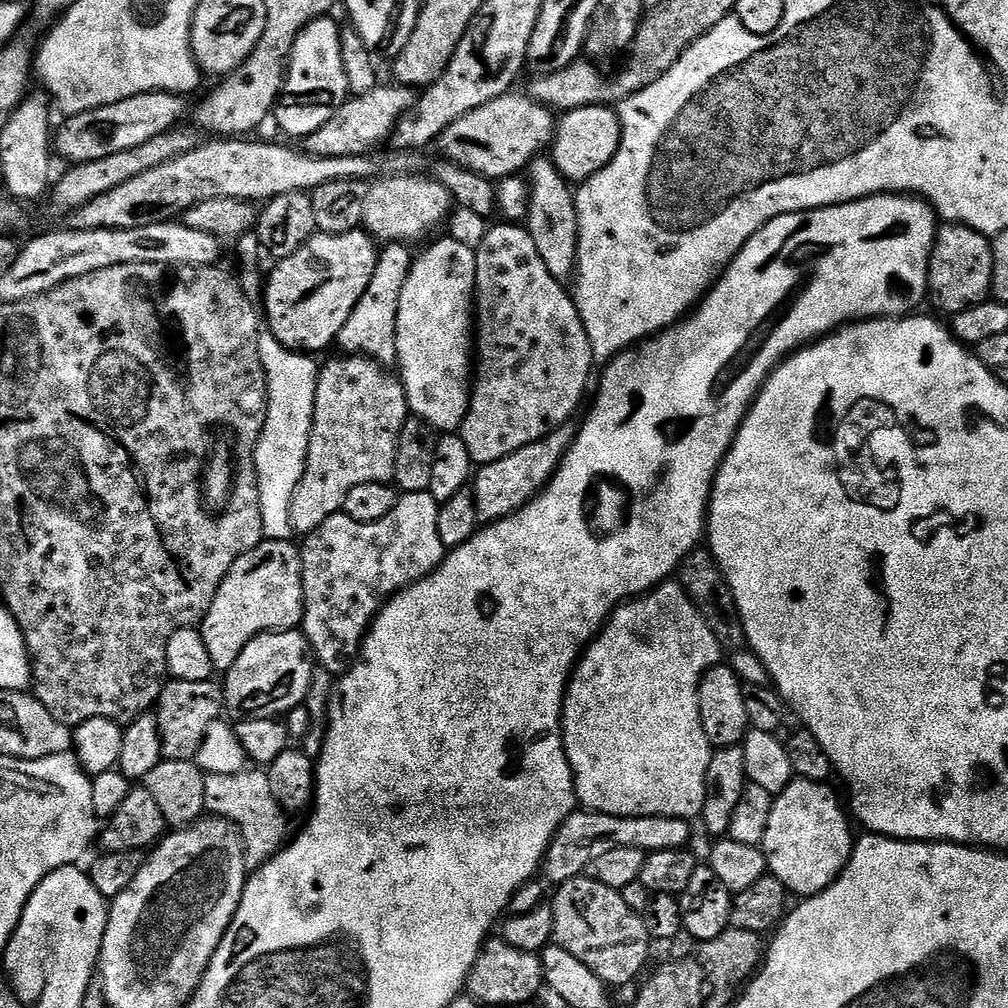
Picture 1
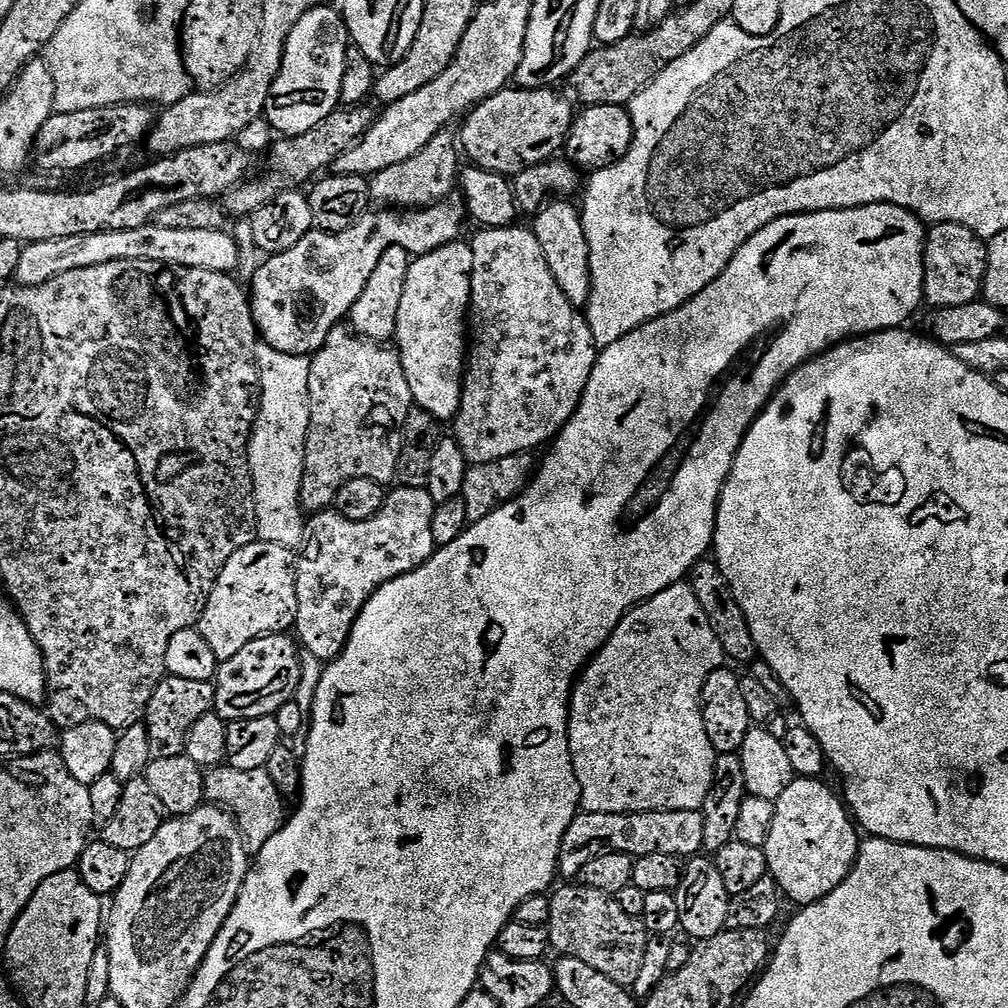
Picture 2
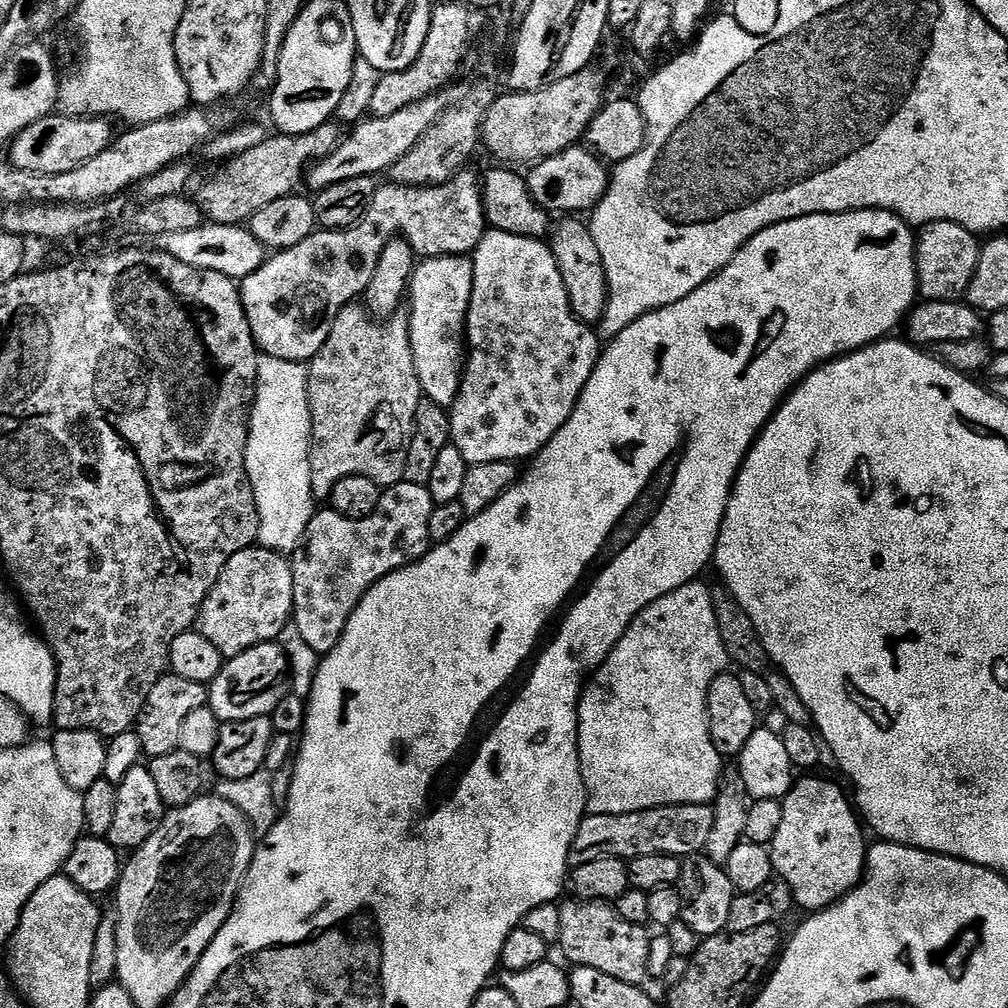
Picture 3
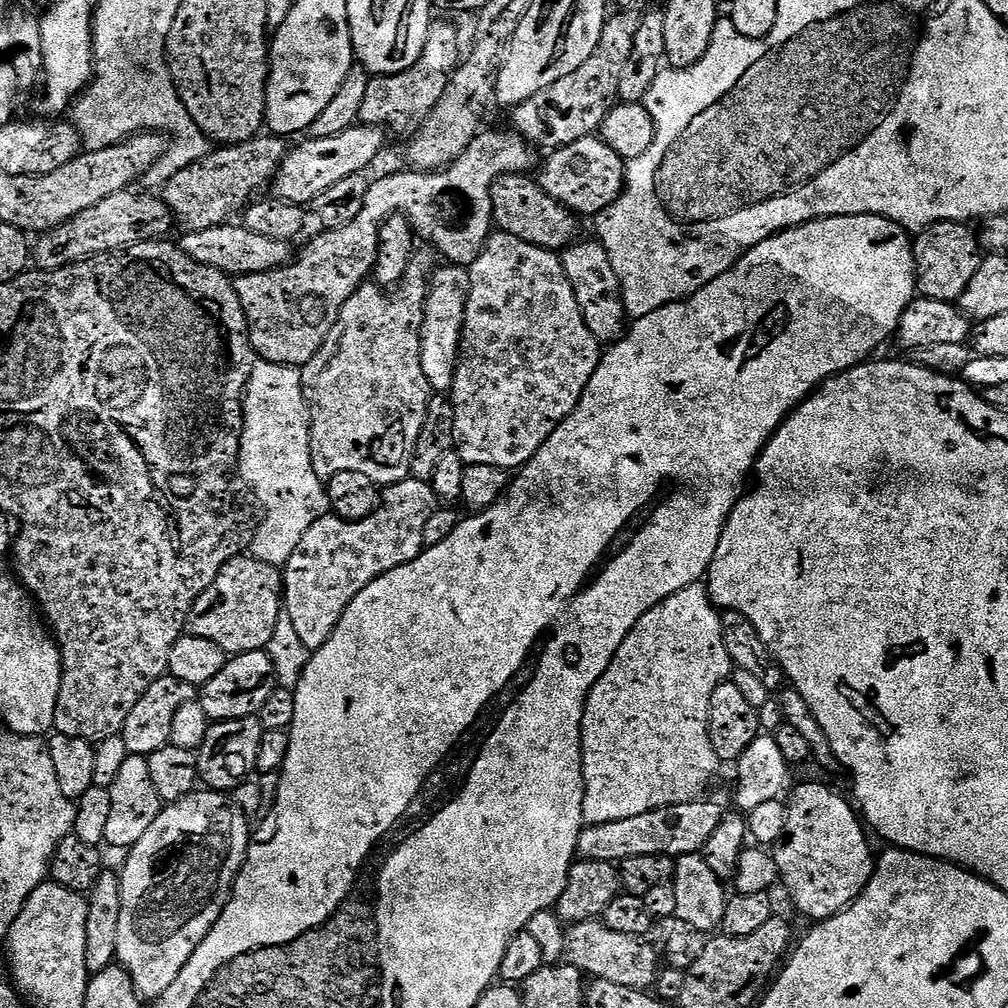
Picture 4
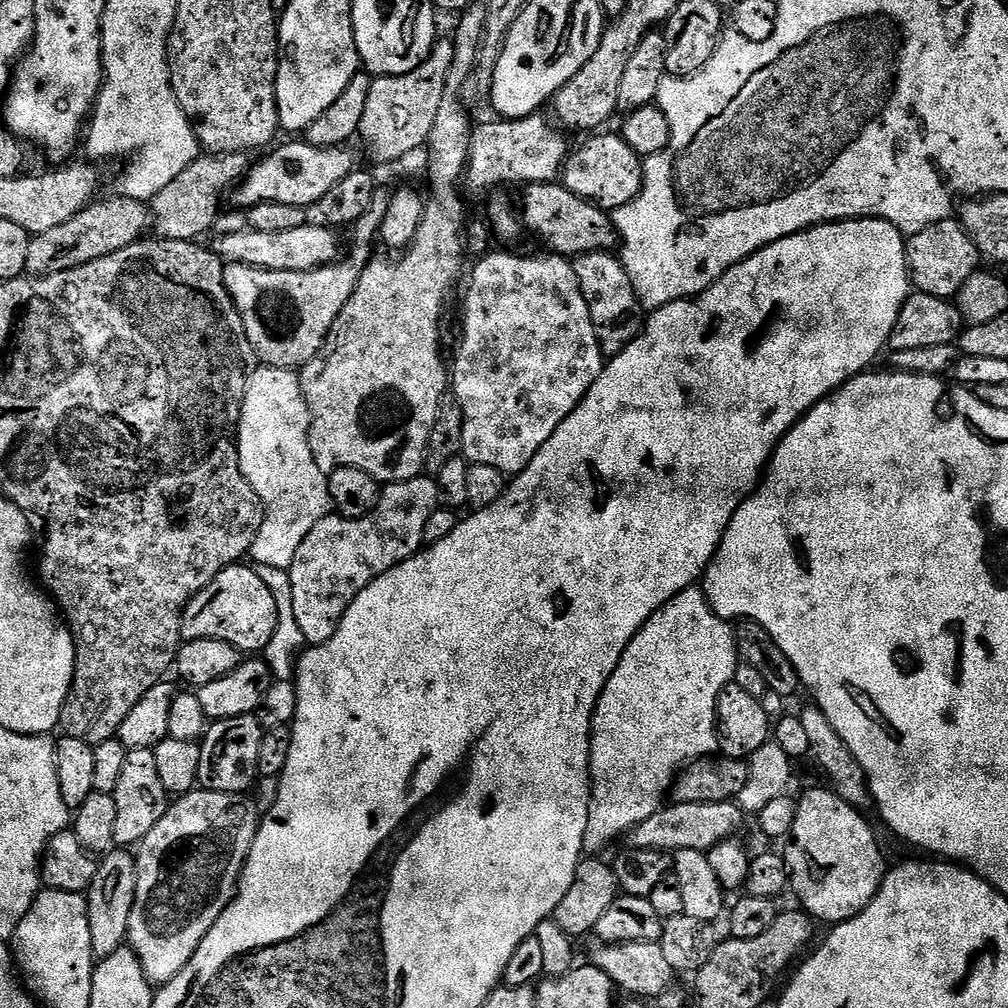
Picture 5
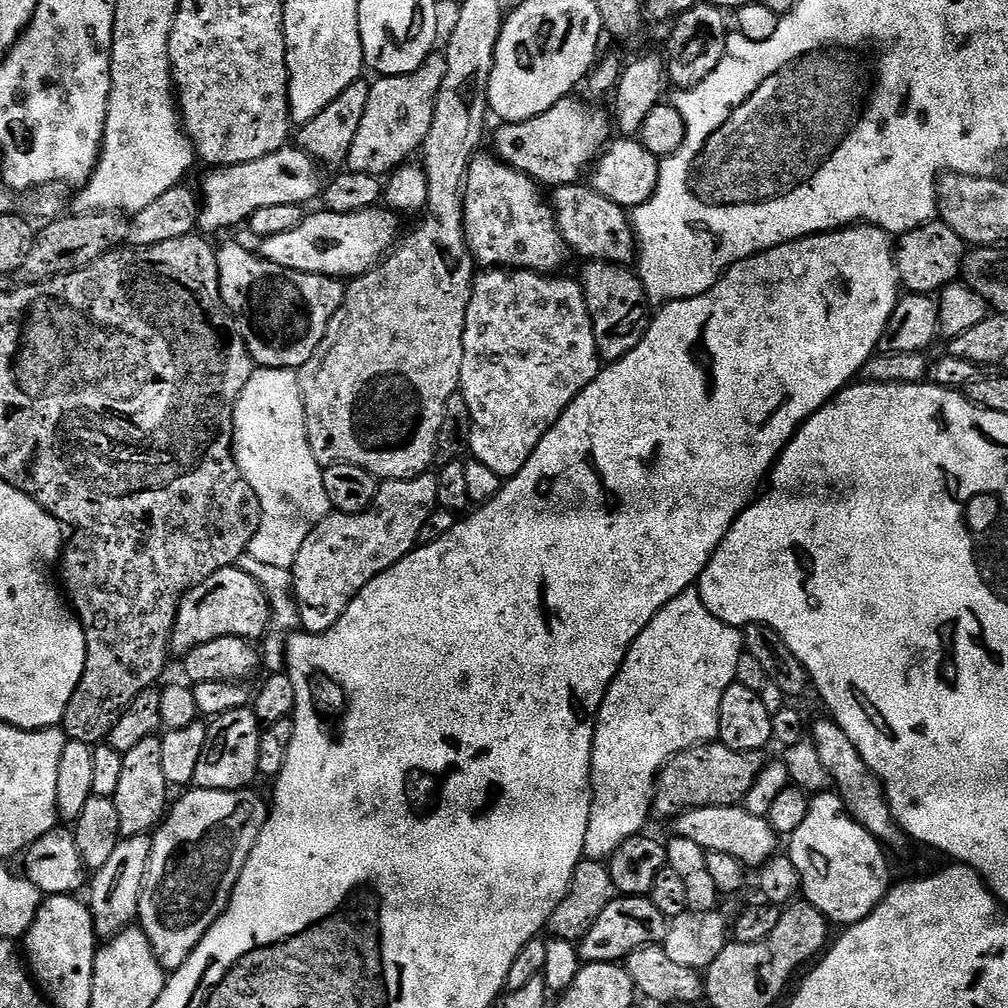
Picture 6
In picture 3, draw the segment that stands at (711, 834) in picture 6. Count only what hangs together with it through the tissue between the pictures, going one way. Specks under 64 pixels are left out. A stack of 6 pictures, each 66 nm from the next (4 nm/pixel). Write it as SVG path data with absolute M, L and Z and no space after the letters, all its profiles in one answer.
M679 804L678 806L662 806L642 810L634 814L602 814L585 815L578 826L578 834L574 834L574 842L570 846L568 863L572 868L586 866L586 862L598 862L598 858L618 858L625 862L634 858L646 858L646 854L666 854L667 856L699 856L704 852L706 842L710 838L710 826L714 826L714 814L707 804Z

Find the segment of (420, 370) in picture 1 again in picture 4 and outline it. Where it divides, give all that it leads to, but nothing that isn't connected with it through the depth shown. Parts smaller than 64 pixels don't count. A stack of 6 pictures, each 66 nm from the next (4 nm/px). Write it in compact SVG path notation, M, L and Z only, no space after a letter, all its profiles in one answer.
M448 264L437 267L430 277L428 302L424 307L424 326L420 331L420 356L423 369L432 388L440 394L447 393L456 376L460 359L460 340L464 336L466 302L472 285L472 273L467 267Z

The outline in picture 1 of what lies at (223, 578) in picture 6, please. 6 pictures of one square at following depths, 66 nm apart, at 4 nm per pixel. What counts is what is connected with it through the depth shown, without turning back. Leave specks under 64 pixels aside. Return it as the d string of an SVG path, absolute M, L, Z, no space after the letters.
M266 538L230 566L199 625L217 673L227 674L238 662L238 654L263 632L291 632L301 627L304 618L301 549L294 545L292 540Z

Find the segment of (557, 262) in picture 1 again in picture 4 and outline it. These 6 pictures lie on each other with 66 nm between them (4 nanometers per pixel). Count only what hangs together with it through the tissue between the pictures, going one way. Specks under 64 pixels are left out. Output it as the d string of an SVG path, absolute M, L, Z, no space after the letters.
M592 239L593 241L582 240L573 242L563 249L564 269L574 286L574 294L578 298L578 306L582 310L586 326L596 335L597 340L615 342L626 331L626 323L624 324L626 309L620 290L620 279L610 262L610 254L604 249L604 245L595 239Z

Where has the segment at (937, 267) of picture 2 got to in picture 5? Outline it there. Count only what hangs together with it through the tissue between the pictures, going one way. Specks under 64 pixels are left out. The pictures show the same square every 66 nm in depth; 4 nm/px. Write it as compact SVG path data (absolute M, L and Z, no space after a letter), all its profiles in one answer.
M949 218L926 226L920 232L907 237L908 271L915 291L925 292L934 298L948 300L955 297L966 278L970 278L981 267L982 255L971 240L959 219Z

